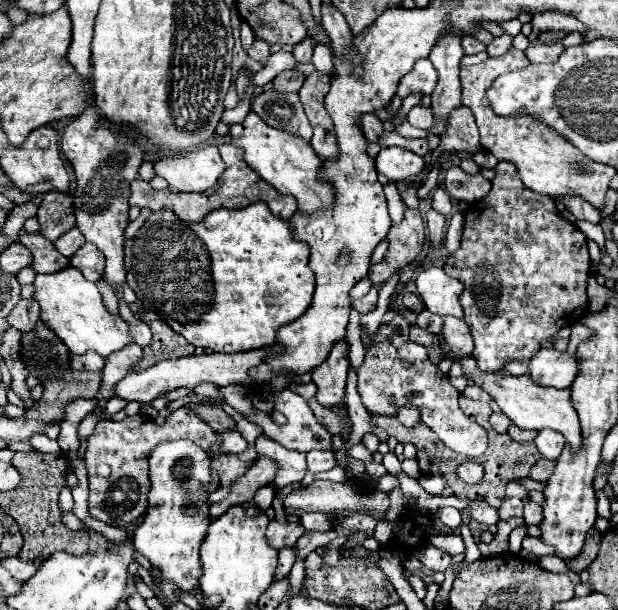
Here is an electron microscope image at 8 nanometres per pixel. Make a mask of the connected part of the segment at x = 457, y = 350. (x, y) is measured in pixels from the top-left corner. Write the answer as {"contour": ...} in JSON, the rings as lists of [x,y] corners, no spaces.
{"contour":[[[444,316],[444,328],[442,334],[446,336],[442,344],[444,358],[454,360],[454,356],[468,356],[474,350],[474,342],[470,336],[470,328],[464,324],[464,320],[454,316]]]}

